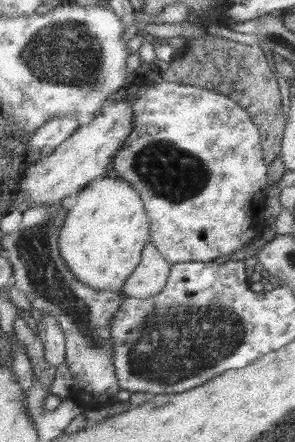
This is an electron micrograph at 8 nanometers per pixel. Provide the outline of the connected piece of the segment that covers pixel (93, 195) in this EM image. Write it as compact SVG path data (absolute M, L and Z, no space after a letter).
M105 177L90 183L81 193L78 203L70 210L66 225L62 229L60 246L70 270L82 282L98 290L114 290L124 293L128 280L143 262L144 251L152 237L152 220L147 203L130 180L122 177Z

